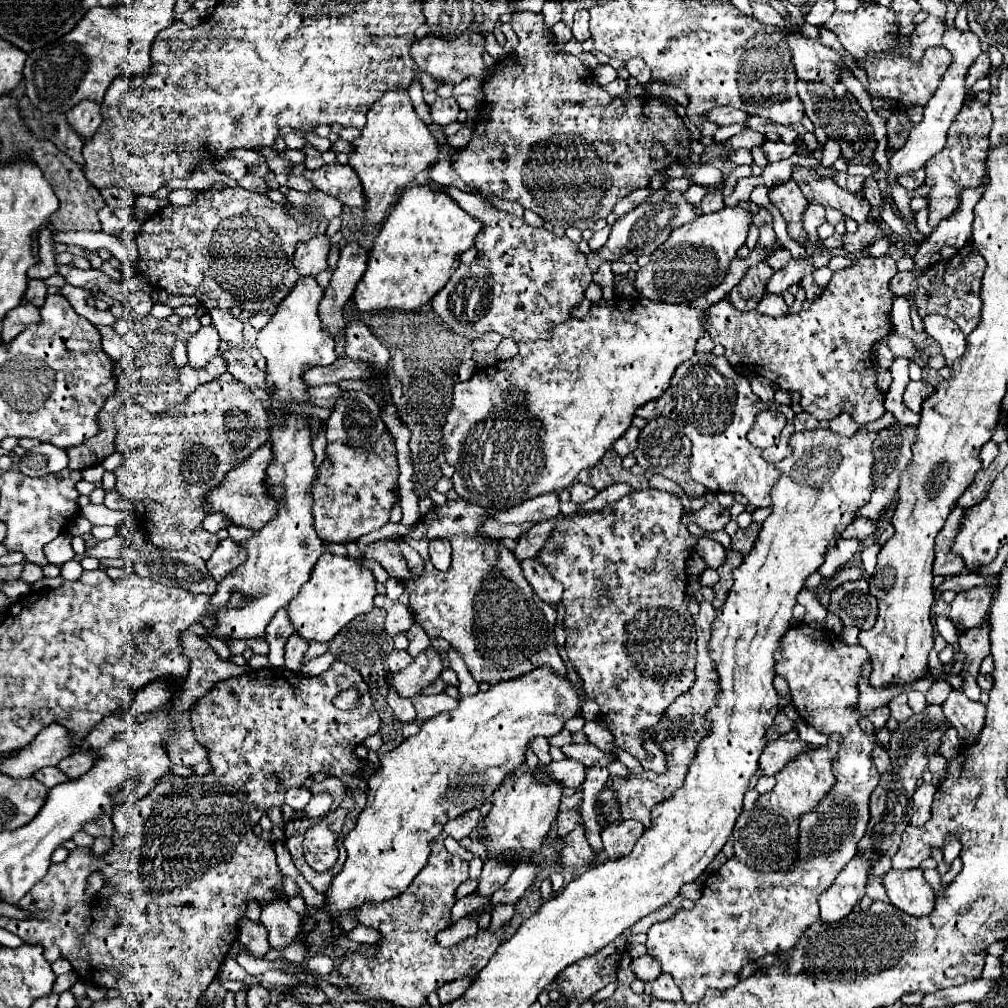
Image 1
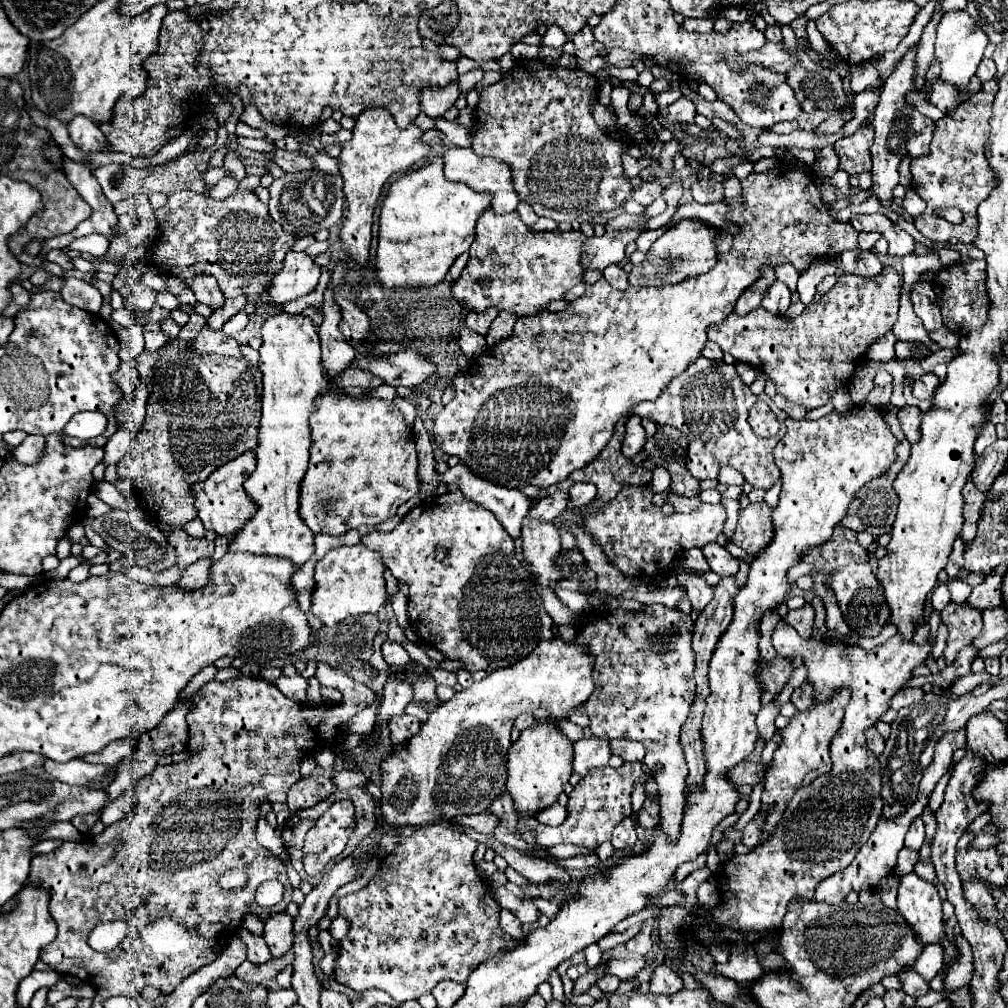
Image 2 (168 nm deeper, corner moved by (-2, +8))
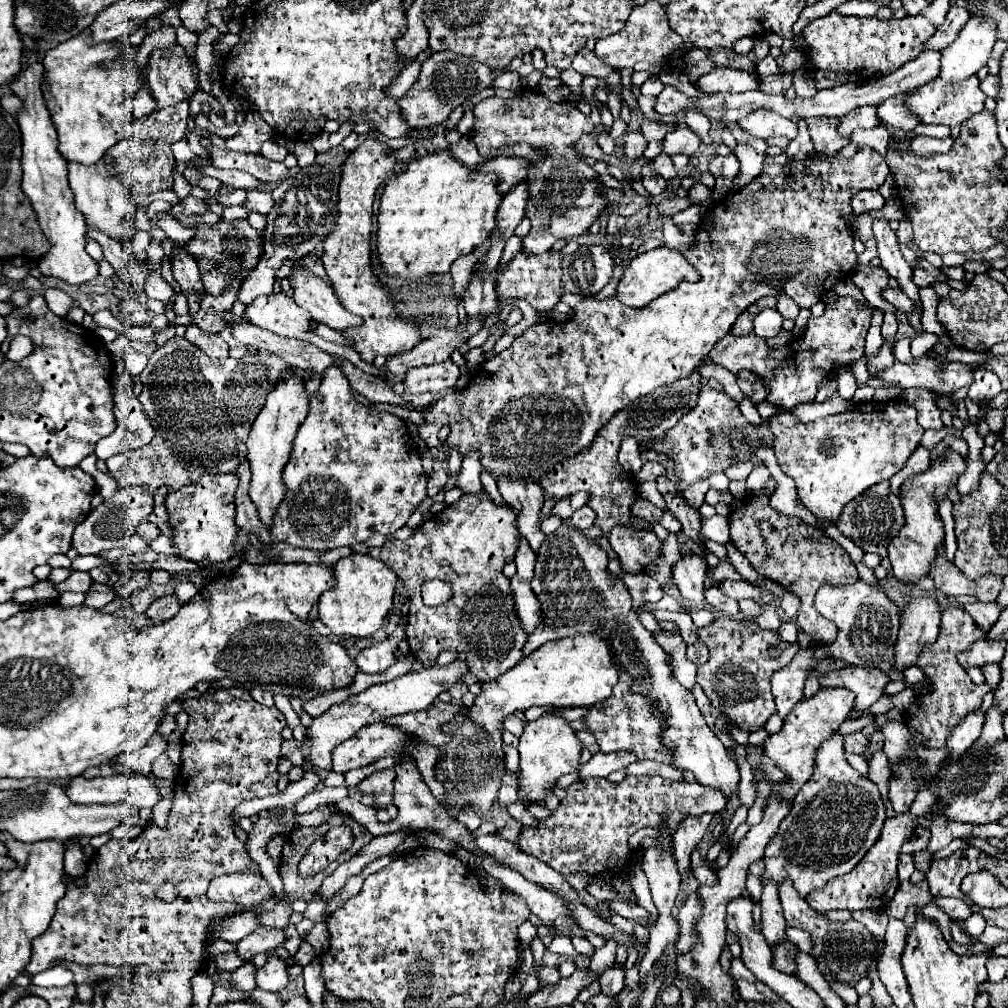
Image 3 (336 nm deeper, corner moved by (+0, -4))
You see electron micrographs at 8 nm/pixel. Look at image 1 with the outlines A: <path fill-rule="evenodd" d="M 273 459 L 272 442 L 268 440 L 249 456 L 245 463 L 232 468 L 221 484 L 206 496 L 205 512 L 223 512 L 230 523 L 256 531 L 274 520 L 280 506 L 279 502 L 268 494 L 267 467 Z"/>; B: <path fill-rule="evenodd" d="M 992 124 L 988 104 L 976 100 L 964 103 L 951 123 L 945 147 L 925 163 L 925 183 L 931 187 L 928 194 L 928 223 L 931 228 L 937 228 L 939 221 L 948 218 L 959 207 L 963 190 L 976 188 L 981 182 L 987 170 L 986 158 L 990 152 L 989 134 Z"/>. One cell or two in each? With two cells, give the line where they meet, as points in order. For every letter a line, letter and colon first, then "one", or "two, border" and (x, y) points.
A: one
B: one

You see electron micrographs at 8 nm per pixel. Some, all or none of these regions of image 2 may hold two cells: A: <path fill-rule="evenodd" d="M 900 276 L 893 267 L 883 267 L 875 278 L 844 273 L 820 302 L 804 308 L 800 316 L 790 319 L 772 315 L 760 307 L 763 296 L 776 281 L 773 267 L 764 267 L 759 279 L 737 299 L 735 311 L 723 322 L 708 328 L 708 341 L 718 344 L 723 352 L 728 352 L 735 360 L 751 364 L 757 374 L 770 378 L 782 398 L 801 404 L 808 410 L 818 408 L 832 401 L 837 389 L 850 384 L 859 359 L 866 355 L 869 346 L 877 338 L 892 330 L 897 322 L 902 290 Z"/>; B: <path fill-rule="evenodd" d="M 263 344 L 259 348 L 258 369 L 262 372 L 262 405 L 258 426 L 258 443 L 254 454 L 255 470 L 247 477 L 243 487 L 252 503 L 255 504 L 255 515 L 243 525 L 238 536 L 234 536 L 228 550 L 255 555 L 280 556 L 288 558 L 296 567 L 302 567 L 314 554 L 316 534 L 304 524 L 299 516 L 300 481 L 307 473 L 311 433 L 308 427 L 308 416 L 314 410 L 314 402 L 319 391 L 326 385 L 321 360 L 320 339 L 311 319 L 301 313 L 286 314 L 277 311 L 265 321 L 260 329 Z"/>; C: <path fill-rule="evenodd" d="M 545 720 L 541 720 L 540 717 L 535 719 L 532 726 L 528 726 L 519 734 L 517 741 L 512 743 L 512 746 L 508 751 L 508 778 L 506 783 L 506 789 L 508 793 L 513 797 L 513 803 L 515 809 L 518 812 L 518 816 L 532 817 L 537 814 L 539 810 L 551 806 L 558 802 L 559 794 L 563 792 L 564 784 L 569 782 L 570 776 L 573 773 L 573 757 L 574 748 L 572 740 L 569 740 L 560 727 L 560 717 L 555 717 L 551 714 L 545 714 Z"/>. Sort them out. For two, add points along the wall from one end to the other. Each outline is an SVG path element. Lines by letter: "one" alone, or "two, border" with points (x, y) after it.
A: two, border (759, 307), (757, 306), (744, 315), (738, 315), (733, 311)
B: one
C: one

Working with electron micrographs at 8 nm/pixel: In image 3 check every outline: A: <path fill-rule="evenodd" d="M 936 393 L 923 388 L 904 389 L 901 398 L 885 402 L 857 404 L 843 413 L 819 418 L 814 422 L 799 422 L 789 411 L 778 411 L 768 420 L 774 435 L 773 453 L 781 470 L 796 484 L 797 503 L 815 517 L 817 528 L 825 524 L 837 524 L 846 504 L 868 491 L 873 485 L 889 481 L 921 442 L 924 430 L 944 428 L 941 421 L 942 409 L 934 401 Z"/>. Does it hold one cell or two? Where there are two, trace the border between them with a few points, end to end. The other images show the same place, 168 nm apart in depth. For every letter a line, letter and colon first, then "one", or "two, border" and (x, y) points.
A: two, border (901, 397), (912, 405), (916, 411), (917, 422), (924, 429)

